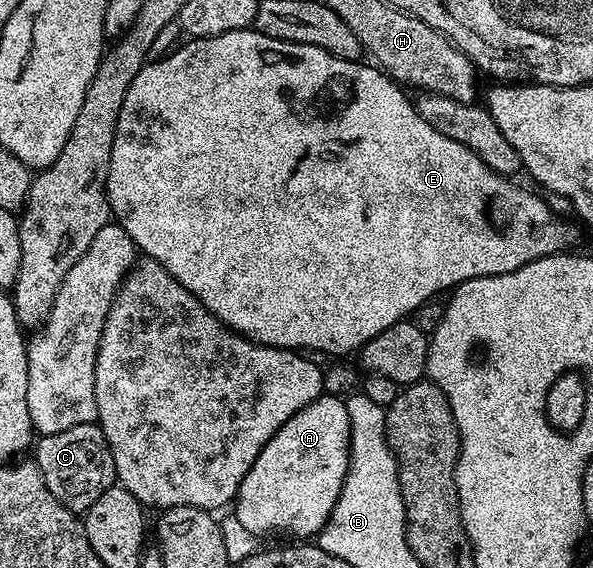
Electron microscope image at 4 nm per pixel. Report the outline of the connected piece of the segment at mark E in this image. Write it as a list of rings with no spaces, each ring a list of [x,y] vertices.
[[[254,27],[239,29],[238,31],[226,31],[226,35],[185,40],[183,44],[173,48],[167,55],[149,60],[142,67],[142,71],[138,71],[138,75],[134,75],[134,83],[130,83],[130,91],[126,91],[126,99],[122,99],[122,111],[118,111],[114,147],[110,155],[110,171],[108,172],[108,188],[106,190],[108,208],[115,224],[123,227],[126,235],[130,235],[130,239],[143,256],[150,258],[151,261],[157,261],[169,275],[178,279],[178,283],[182,283],[182,287],[186,287],[186,291],[190,291],[190,295],[198,298],[207,307],[209,313],[213,313],[226,329],[241,333],[243,337],[249,337],[250,340],[257,341],[259,345],[311,351],[313,354],[352,352],[355,354],[363,349],[367,341],[374,339],[374,335],[386,331],[386,327],[390,327],[394,323],[405,320],[419,305],[426,304],[431,297],[436,297],[439,293],[447,294],[463,281],[518,271],[518,267],[526,267],[526,263],[530,263],[534,259],[542,259],[573,248],[572,240],[576,237],[575,231],[562,218],[555,217],[551,207],[546,205],[542,198],[535,197],[528,189],[519,189],[515,185],[517,183],[515,180],[503,177],[502,174],[486,167],[486,163],[482,163],[482,159],[478,159],[478,155],[474,155],[474,151],[470,151],[470,147],[462,147],[462,143],[458,143],[458,139],[450,139],[450,135],[442,135],[442,131],[434,131],[434,127],[430,127],[430,123],[426,123],[426,119],[422,119],[413,98],[411,96],[408,98],[403,93],[405,90],[397,82],[393,81],[383,69],[375,64],[364,64],[360,61],[338,59],[318,47],[290,43],[282,39],[270,39],[270,35],[262,35]]]

